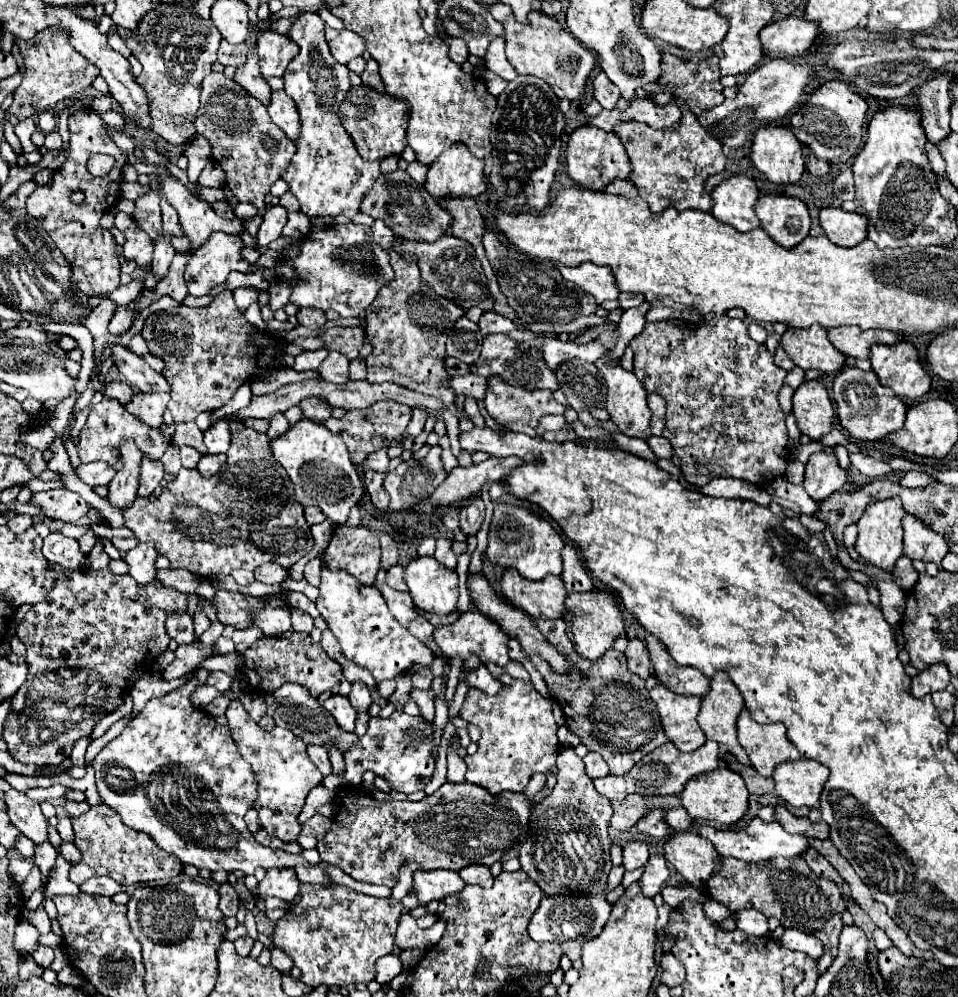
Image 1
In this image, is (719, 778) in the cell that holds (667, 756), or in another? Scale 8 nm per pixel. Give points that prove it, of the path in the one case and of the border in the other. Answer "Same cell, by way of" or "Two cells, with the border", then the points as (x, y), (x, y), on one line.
Two cells, with the border (679, 796), (682, 794), (685, 784), (692, 777), (714, 771), (714, 769), (717, 769), (717, 766), (723, 764)

